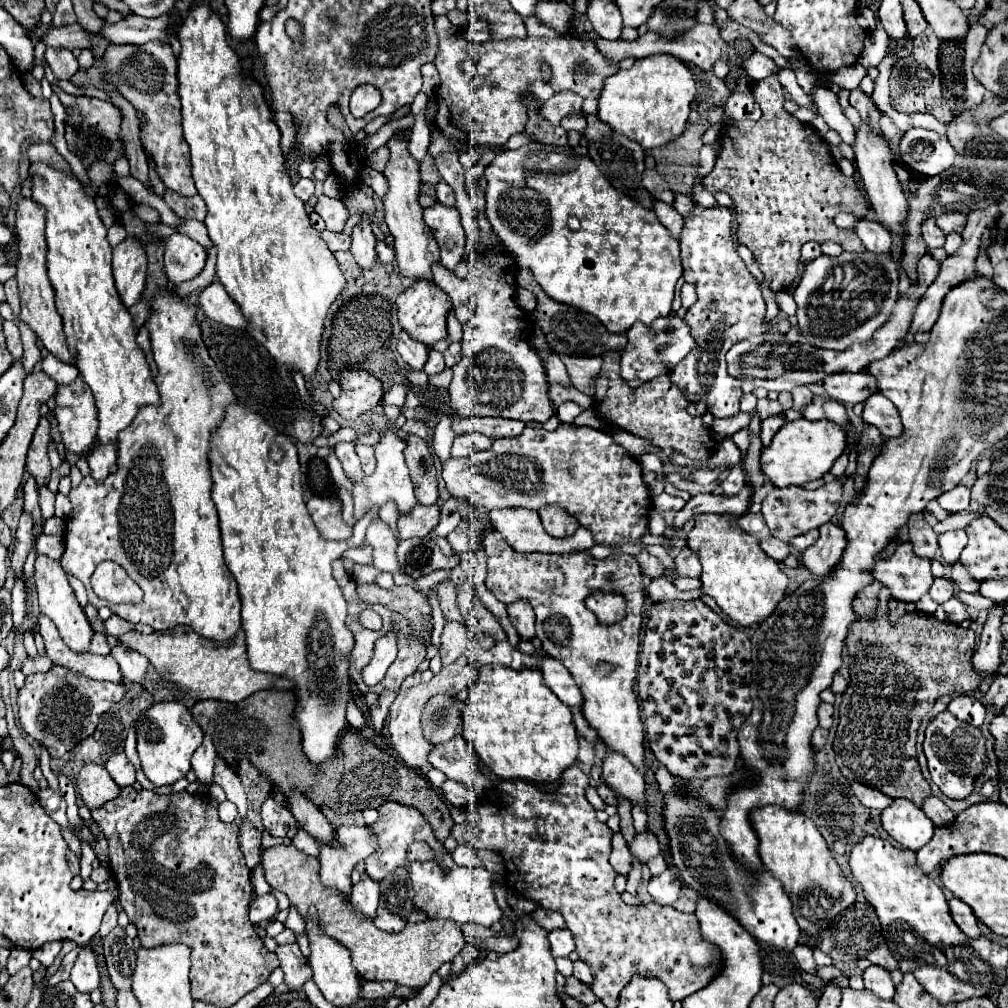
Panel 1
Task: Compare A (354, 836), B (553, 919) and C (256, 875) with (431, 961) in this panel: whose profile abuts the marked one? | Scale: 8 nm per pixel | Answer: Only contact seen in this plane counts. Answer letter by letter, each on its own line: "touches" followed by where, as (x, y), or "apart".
A: touches (326, 885)
B: apart
C: touches (264, 873)

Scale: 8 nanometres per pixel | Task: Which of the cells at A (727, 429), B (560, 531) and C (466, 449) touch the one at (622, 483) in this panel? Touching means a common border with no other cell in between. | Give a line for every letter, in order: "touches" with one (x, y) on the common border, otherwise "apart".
A: apart
B: touches (564, 510)
C: touches (474, 453)

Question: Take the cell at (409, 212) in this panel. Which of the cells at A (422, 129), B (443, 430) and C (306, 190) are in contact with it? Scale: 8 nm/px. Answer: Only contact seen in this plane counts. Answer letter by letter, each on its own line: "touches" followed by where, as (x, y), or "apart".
A: touches (409, 150)
B: apart
C: apart

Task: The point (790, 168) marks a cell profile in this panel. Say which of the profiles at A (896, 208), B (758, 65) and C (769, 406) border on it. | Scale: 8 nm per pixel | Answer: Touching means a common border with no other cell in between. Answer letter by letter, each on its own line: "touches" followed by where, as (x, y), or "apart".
A: touches (867, 199)
B: touches (764, 77)
C: apart

